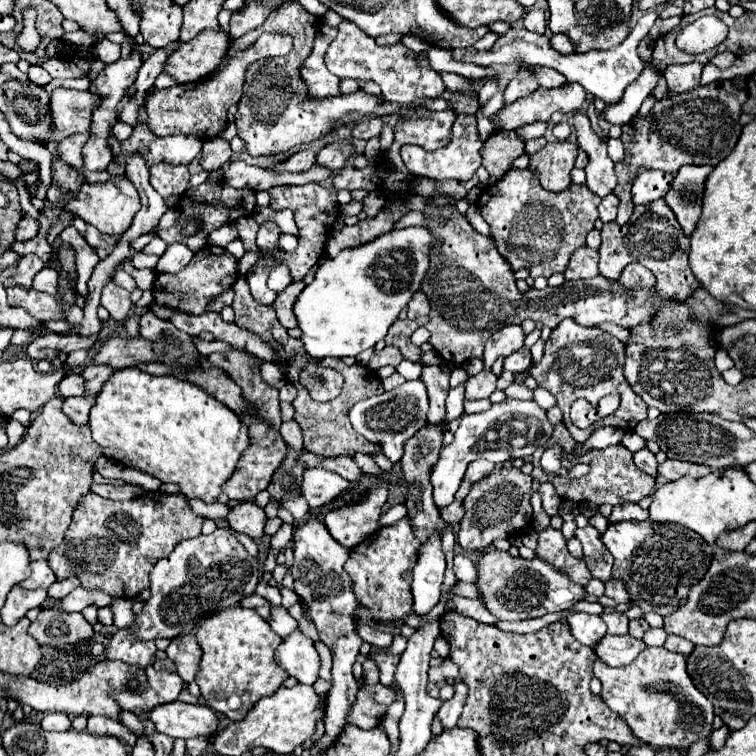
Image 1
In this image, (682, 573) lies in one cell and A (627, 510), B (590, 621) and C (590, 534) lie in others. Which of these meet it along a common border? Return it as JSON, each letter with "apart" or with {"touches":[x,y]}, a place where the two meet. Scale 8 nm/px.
{"A":{"touches":[629,520]},"B":"apart","C":{"touches":[610,553]}}

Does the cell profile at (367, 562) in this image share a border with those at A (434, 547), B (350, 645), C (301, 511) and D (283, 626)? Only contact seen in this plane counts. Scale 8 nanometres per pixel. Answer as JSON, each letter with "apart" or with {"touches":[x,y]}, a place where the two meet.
{"A":{"touches":[411,577]},"B":{"touches":[350,578]},"C":"apart","D":"apart"}

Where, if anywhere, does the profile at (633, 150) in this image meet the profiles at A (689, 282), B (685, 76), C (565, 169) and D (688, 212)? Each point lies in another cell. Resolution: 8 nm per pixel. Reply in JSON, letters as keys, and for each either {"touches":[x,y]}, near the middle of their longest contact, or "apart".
{"A":{"touches":[628,218]},"B":{"touches":[683,93]},"C":"apart","D":{"touches":[693,163]}}

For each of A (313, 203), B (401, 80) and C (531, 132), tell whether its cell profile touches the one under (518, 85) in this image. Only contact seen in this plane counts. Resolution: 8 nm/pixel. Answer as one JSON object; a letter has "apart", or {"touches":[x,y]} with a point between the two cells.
{"A":"apart","B":"apart","C":"apart"}

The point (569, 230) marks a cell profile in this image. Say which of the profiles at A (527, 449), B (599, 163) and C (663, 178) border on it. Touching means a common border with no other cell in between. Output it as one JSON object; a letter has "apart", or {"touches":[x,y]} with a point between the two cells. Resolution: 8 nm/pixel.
{"A":"apart","B":{"touches":[592,191]},"C":"apart"}

